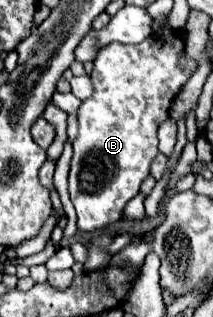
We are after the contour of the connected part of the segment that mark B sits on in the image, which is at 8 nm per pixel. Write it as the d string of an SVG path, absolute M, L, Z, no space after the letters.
M178 32L168 38L150 36L136 46L114 42L98 52L94 60L94 70L90 74L94 94L78 108L78 136L74 140L74 158L68 176L70 200L78 216L78 230L94 232L118 222L122 218L124 206L140 192L140 184L148 176L150 162L158 152L158 124L168 118L172 100L190 78L188 72L178 68L180 56L184 56L184 40Z

